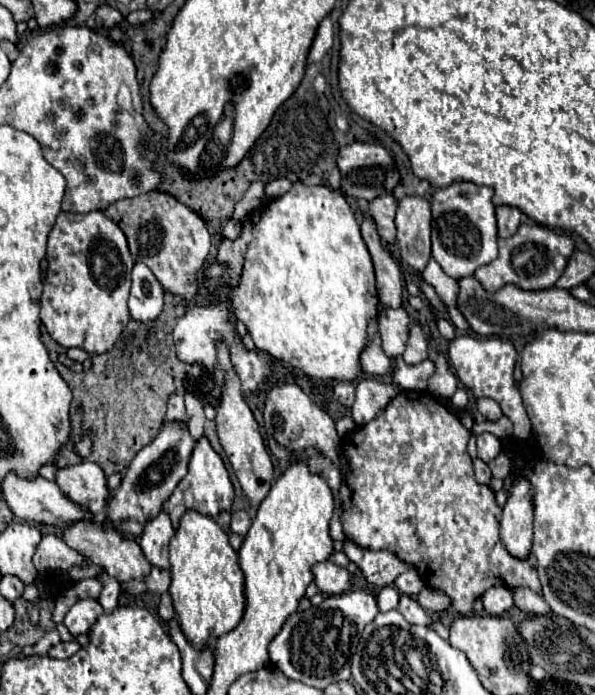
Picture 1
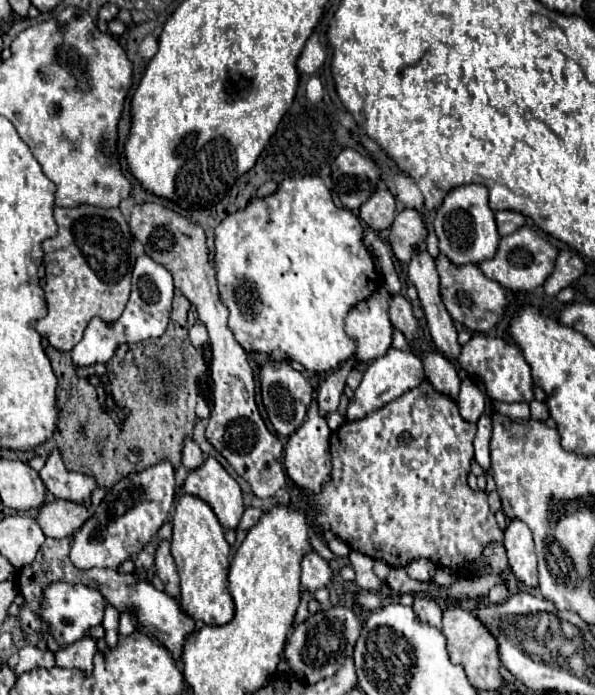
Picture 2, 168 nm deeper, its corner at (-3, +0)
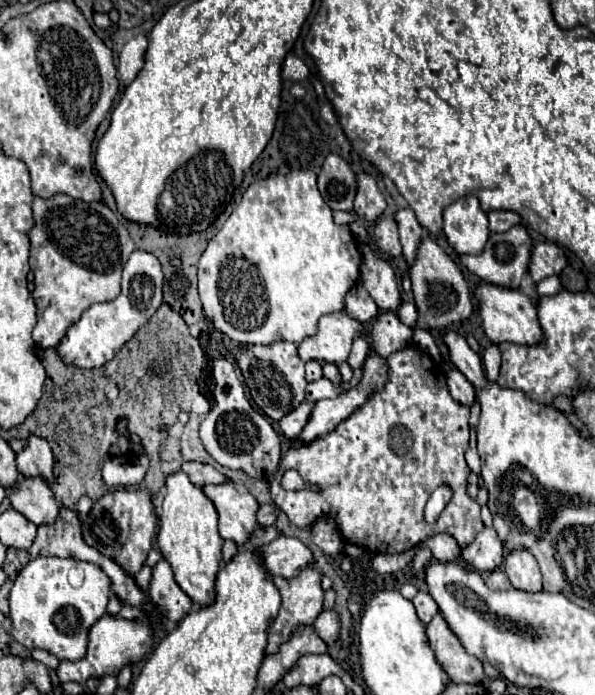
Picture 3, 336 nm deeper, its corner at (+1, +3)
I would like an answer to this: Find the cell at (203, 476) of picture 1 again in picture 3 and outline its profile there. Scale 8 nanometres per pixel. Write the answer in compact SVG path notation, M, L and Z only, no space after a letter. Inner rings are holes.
M231 481L219 485L203 485L203 493L213 501L219 513L219 533L223 539L235 541L239 547L249 539L251 531L259 527L253 519L257 511L257 501L253 495L239 493Z

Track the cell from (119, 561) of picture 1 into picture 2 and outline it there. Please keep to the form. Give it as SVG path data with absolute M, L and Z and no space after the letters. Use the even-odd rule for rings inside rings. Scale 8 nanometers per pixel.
M47 500L37 514L37 524L49 538L65 538L75 534L81 524L89 518L89 510L75 502L65 500Z

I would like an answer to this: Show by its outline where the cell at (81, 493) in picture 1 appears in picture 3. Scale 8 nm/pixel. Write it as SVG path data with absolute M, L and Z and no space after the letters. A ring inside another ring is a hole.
M35 435L29 437L25 451L17 453L17 467L25 477L39 477L49 483L55 481L55 475L53 475L55 457L53 457L51 445L41 437L35 437Z

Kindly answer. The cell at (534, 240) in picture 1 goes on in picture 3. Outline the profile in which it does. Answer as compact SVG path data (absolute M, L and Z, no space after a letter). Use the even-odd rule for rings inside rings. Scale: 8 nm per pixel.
M517 225L505 233L493 233L481 255L461 255L461 263L487 283L519 289L519 283L531 265L531 249L533 249L533 243L527 229L523 225Z

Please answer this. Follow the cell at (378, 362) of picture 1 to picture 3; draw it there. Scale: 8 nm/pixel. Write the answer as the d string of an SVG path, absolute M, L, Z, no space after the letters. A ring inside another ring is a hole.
M303 401L297 409L293 409L289 415L285 415L285 419L279 421L279 431L287 437L287 439L295 439L303 427L307 425L311 411L313 411L313 401Z

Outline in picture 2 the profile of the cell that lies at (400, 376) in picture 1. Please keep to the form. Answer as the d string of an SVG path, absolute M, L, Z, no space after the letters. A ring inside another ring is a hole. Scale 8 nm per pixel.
M389 348L389 354L383 354L381 358L375 358L375 360L367 366L361 384L359 384L357 390L353 392L353 398L349 398L347 412L345 412L343 418L345 418L347 422L361 420L361 418L365 418L367 414L379 410L381 406L385 406L387 402L399 398L399 396L405 394L407 390L415 388L423 378L425 378L423 364L421 364L421 360L419 360L413 352Z

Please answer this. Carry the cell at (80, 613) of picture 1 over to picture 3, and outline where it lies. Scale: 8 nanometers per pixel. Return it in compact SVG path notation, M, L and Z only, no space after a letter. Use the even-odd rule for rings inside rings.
M55 557L31 559L9 595L13 637L27 649L41 647L59 659L77 661L85 655L91 625L105 615L109 595L109 577L93 563Z

